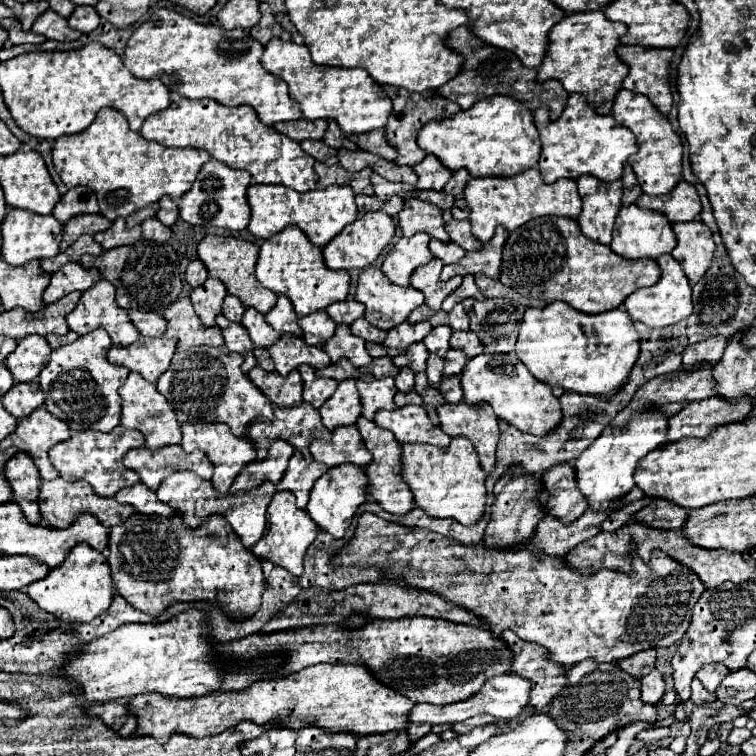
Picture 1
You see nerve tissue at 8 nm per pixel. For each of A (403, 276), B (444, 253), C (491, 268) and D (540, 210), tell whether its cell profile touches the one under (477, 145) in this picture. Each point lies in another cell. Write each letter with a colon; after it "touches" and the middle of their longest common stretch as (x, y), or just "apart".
A: apart
B: apart
C: apart
D: touches (504, 176)

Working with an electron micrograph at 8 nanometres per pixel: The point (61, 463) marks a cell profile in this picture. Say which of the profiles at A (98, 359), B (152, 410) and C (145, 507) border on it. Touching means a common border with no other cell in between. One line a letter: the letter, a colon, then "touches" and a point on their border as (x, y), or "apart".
A: touches (97, 430)
B: touches (136, 430)
C: touches (126, 486)

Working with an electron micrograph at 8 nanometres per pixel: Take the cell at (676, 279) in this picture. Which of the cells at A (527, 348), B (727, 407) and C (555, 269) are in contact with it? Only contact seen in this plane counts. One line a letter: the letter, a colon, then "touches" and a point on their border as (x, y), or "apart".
A: touches (628, 314)
B: apart
C: touches (645, 286)

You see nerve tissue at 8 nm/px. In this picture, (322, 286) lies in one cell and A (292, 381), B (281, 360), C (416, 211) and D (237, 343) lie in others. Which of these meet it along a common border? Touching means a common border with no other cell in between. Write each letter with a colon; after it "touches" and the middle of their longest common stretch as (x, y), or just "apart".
A: apart
B: apart
C: apart
D: apart

